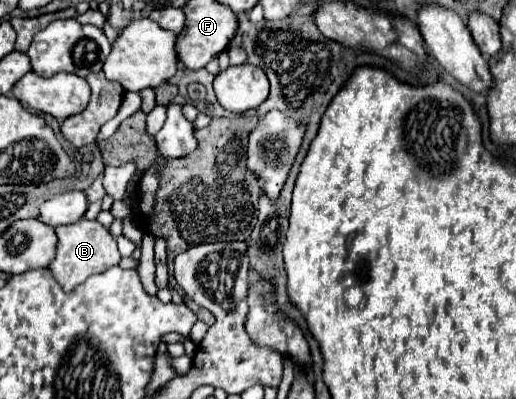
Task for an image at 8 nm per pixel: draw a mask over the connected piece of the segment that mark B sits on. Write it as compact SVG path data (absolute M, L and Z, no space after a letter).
M81 219L79 223L73 225L61 225L55 227L57 233L57 255L53 259L53 263L49 265L53 277L57 279L57 283L65 289L71 291L75 285L83 283L89 275L107 271L109 267L117 265L121 255L117 251L117 241L115 237L109 233L109 229L105 229L101 223L97 221L87 221Z

